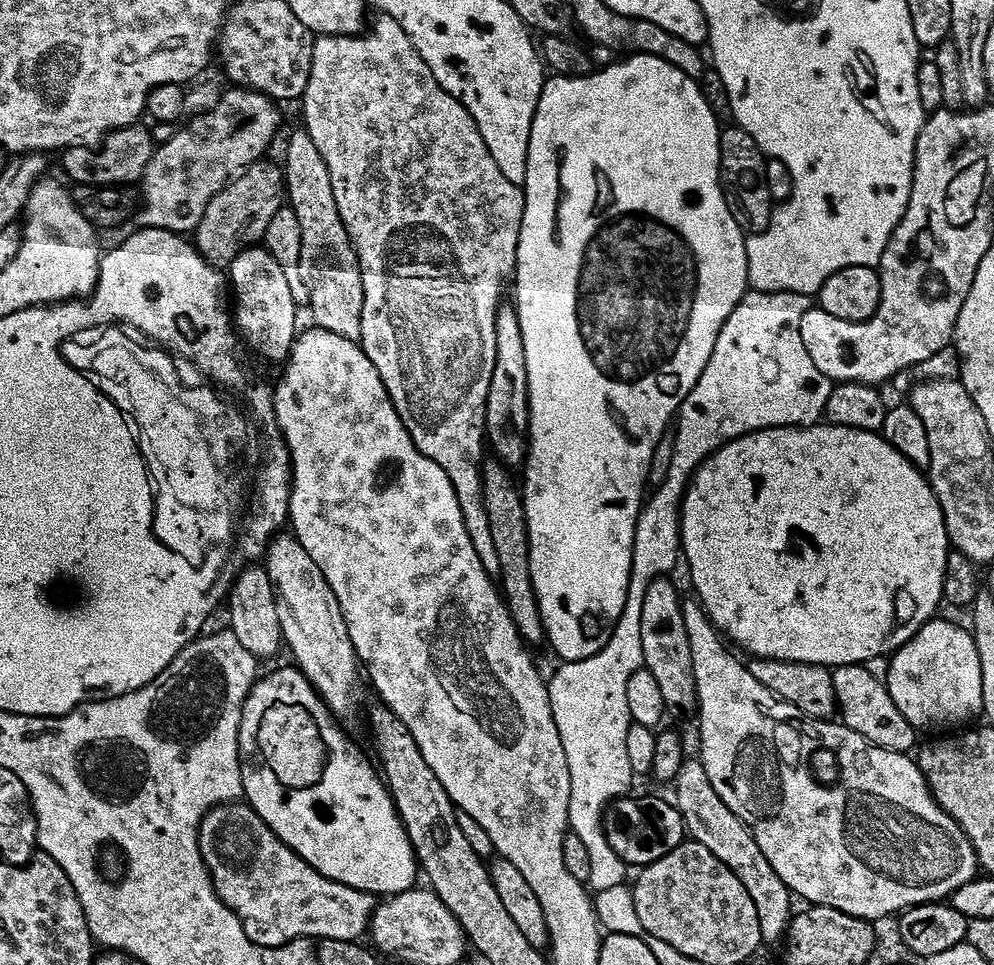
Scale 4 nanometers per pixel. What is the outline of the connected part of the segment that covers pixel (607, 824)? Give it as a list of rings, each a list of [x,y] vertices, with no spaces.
[[[625,794],[604,809],[602,827],[604,837],[618,858],[622,858],[629,866],[643,866],[662,858],[662,854],[670,854],[674,846],[686,839],[684,819],[671,799],[632,795]]]

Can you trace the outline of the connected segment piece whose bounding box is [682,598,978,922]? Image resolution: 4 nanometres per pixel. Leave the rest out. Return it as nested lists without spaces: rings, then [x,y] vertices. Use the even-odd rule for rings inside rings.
[[[685,599],[682,603],[682,618],[686,622],[686,638],[690,638],[690,658],[694,662],[694,682],[696,683],[696,708],[698,713],[700,712],[699,762],[706,770],[710,783],[714,785],[718,798],[722,798],[722,802],[726,802],[726,806],[730,806],[730,810],[734,810],[734,814],[738,814],[740,821],[752,831],[754,842],[758,842],[758,850],[766,854],[766,862],[774,866],[774,874],[782,878],[789,892],[799,899],[801,896],[802,899],[808,900],[804,902],[809,905],[834,906],[851,916],[877,922],[876,920],[882,919],[887,912],[896,914],[903,909],[911,908],[913,904],[943,901],[951,897],[952,892],[958,890],[958,886],[976,879],[978,861],[974,846],[966,838],[964,831],[954,822],[954,818],[950,818],[950,814],[946,814],[946,810],[938,806],[922,770],[916,765],[911,755],[880,748],[866,738],[862,738],[862,734],[847,728],[842,722],[815,720],[813,716],[805,716],[804,712],[795,708],[793,704],[775,699],[772,692],[766,690],[766,686],[762,686],[762,682],[758,682],[754,674],[750,674],[748,664],[740,661],[735,656],[737,653],[725,643],[721,633],[717,632],[712,625],[712,619],[706,614],[699,599],[691,599]]]

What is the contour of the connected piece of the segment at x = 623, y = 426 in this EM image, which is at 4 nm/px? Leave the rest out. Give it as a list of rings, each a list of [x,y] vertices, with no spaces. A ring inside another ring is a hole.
[[[638,52],[638,53],[635,53],[635,54],[632,54],[632,55],[629,55],[629,56],[628,56],[628,57],[627,57],[627,58],[620,58],[620,59],[617,59],[617,60],[620,60],[620,61],[618,61],[618,62],[617,62],[617,64],[608,64],[608,65],[606,65],[606,66],[605,66],[605,68],[600,68],[600,69],[598,69],[598,70],[597,70],[597,72],[592,72],[592,73],[590,73],[590,74],[589,74],[589,76],[584,76],[584,75],[585,75],[585,74],[552,74],[552,75],[549,75],[549,76],[548,76],[548,77],[547,77],[547,79],[545,79],[545,81],[544,81],[544,85],[543,85],[543,86],[542,86],[542,90],[541,90],[541,91],[540,91],[540,97],[539,97],[539,98],[538,98],[538,106],[537,106],[537,107],[536,107],[536,109],[535,109],[535,110],[534,110],[534,118],[533,118],[533,119],[532,119],[532,125],[531,125],[531,126],[530,126],[530,142],[529,142],[529,143],[528,143],[528,153],[527,153],[527,154],[526,154],[526,178],[525,178],[525,179],[524,179],[524,183],[523,183],[523,185],[522,185],[522,187],[523,187],[523,189],[524,189],[524,213],[523,213],[523,214],[522,214],[522,226],[521,226],[521,227],[520,227],[520,237],[519,237],[519,238],[518,238],[518,250],[517,250],[517,251],[516,251],[516,270],[515,270],[515,273],[514,273],[514,284],[515,284],[515,280],[516,280],[516,297],[514,297],[514,303],[515,303],[515,305],[516,305],[516,313],[517,313],[517,314],[518,314],[518,322],[519,322],[519,323],[520,323],[520,329],[521,329],[521,330],[522,330],[522,346],[526,346],[526,382],[527,382],[527,383],[528,383],[528,455],[527,455],[527,457],[526,457],[526,459],[525,459],[525,461],[524,461],[524,463],[523,463],[523,465],[522,465],[522,471],[524,471],[524,484],[523,484],[523,480],[522,480],[522,495],[523,495],[523,497],[524,497],[524,517],[525,517],[525,518],[526,518],[526,530],[527,530],[527,531],[528,531],[528,553],[529,553],[529,554],[530,554],[530,582],[531,582],[531,583],[532,583],[532,585],[533,585],[533,586],[534,586],[534,594],[535,594],[535,595],[536,595],[536,598],[537,598],[537,600],[538,600],[538,610],[539,610],[539,611],[540,611],[540,613],[541,613],[541,614],[542,614],[542,622],[543,622],[543,623],[544,623],[544,634],[545,634],[545,637],[546,637],[546,640],[547,640],[547,643],[548,643],[548,644],[549,644],[549,645],[550,645],[550,644],[551,644],[551,643],[552,643],[552,648],[553,648],[553,650],[554,650],[554,651],[556,651],[556,652],[557,652],[557,654],[558,654],[558,655],[560,655],[560,657],[559,657],[559,659],[560,659],[560,660],[561,660],[561,661],[566,661],[566,660],[581,660],[581,659],[582,659],[582,658],[590,658],[590,654],[598,654],[598,650],[602,650],[602,646],[606,646],[606,642],[607,642],[607,641],[608,641],[608,639],[609,639],[609,638],[610,638],[610,634],[611,634],[611,633],[612,633],[612,628],[613,628],[613,627],[614,627],[614,625],[615,625],[615,624],[616,624],[616,619],[618,619],[618,618],[619,618],[619,616],[620,616],[620,615],[621,615],[621,614],[622,614],[622,606],[626,606],[626,594],[627,594],[627,593],[628,593],[628,583],[629,583],[629,582],[630,582],[630,558],[631,558],[631,557],[632,557],[632,547],[633,547],[633,546],[634,546],[634,530],[635,530],[635,529],[636,529],[636,523],[637,523],[637,522],[638,522],[638,518],[639,518],[639,517],[640,517],[640,510],[641,510],[641,507],[642,507],[642,503],[643,503],[643,502],[644,502],[644,500],[645,500],[645,498],[646,498],[646,489],[645,489],[645,487],[644,487],[644,483],[645,483],[645,482],[646,482],[646,478],[647,478],[647,477],[648,477],[648,471],[649,471],[649,470],[650,470],[650,462],[651,462],[651,461],[652,461],[652,455],[653,455],[653,454],[654,454],[654,446],[655,446],[655,445],[656,445],[656,444],[657,444],[657,442],[658,442],[658,441],[659,441],[659,440],[660,440],[660,439],[661,439],[661,438],[662,438],[662,434],[663,434],[663,433],[664,433],[664,432],[667,432],[667,431],[669,431],[669,428],[670,428],[670,425],[671,425],[671,424],[672,424],[672,423],[673,423],[673,420],[674,420],[674,417],[675,417],[675,415],[676,415],[676,413],[677,413],[677,412],[679,412],[679,410],[680,410],[680,404],[681,404],[681,402],[682,402],[682,401],[683,401],[683,400],[684,400],[684,396],[685,396],[685,395],[686,395],[686,394],[690,394],[690,390],[691,390],[691,389],[692,389],[692,387],[693,387],[693,386],[694,386],[694,382],[698,382],[698,378],[699,378],[699,377],[700,377],[700,375],[701,375],[701,374],[702,374],[702,370],[706,370],[706,362],[710,362],[710,354],[711,354],[711,353],[712,353],[712,351],[713,351],[713,350],[714,350],[714,342],[715,342],[715,341],[716,341],[716,339],[717,339],[717,338],[718,338],[718,330],[722,330],[722,326],[723,326],[723,325],[724,325],[724,323],[725,323],[725,322],[726,322],[726,318],[730,318],[730,310],[734,310],[734,306],[738,306],[738,302],[739,302],[739,301],[740,301],[740,300],[741,300],[741,299],[742,299],[742,298],[743,298],[743,297],[744,297],[744,293],[745,293],[745,291],[746,291],[746,289],[747,289],[747,288],[748,288],[748,267],[747,267],[747,266],[746,266],[746,246],[745,246],[745,245],[744,245],[744,241],[745,241],[745,239],[746,239],[746,233],[744,233],[744,232],[743,232],[743,231],[742,231],[742,230],[741,230],[741,229],[740,229],[740,228],[739,228],[739,226],[738,226],[738,224],[737,224],[737,222],[735,222],[735,220],[734,220],[734,217],[733,217],[733,215],[732,215],[732,214],[730,214],[730,208],[729,208],[729,206],[727,206],[727,200],[726,200],[726,198],[725,198],[725,197],[724,197],[724,187],[723,187],[723,185],[722,185],[722,184],[721,184],[721,174],[720,174],[720,133],[721,133],[721,131],[722,131],[722,128],[721,128],[721,125],[720,125],[720,124],[718,124],[718,123],[717,123],[717,120],[716,120],[716,118],[715,118],[715,115],[714,115],[714,113],[712,113],[712,112],[711,112],[711,110],[710,110],[710,106],[708,106],[708,105],[707,105],[707,102],[706,102],[706,98],[705,98],[705,96],[704,96],[704,92],[703,92],[703,90],[702,90],[702,88],[701,88],[701,85],[700,85],[700,84],[699,84],[699,83],[697,83],[697,81],[696,81],[696,80],[695,80],[695,79],[693,79],[693,77],[690,77],[690,76],[687,76],[687,75],[686,75],[686,74],[682,74],[682,70],[678,70],[678,66],[670,66],[670,62],[666,62],[666,61],[665,61],[665,60],[663,60],[663,59],[662,59],[662,58],[658,58],[658,57],[657,57],[657,56],[655,56],[655,55],[654,55],[654,54],[642,54],[642,53],[641,53],[641,52]]]

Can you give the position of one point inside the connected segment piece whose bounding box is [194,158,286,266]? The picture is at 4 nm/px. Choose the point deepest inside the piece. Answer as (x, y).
(237, 216)

